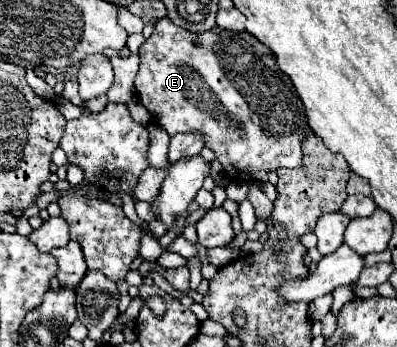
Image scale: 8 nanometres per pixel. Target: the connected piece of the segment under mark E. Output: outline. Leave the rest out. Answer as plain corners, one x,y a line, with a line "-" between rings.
163,17
157,21
153,35
139,48
138,55
141,65
135,77
135,94
147,111
155,115
155,123
169,135
199,131
205,137
205,147
215,153
227,177
267,183
269,171
303,165
303,139
311,133
303,101
291,79
279,69
271,49
249,31
235,33
215,25
203,33
191,33

